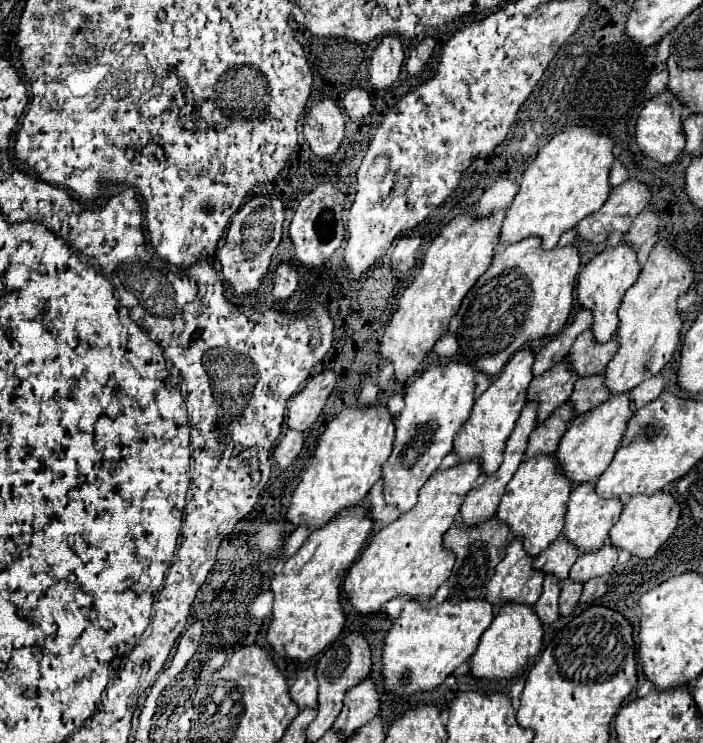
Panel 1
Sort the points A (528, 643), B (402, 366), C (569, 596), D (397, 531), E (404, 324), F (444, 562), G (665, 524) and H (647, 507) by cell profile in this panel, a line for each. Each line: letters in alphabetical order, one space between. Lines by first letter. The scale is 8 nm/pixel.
A
B E
C
D F
G H

